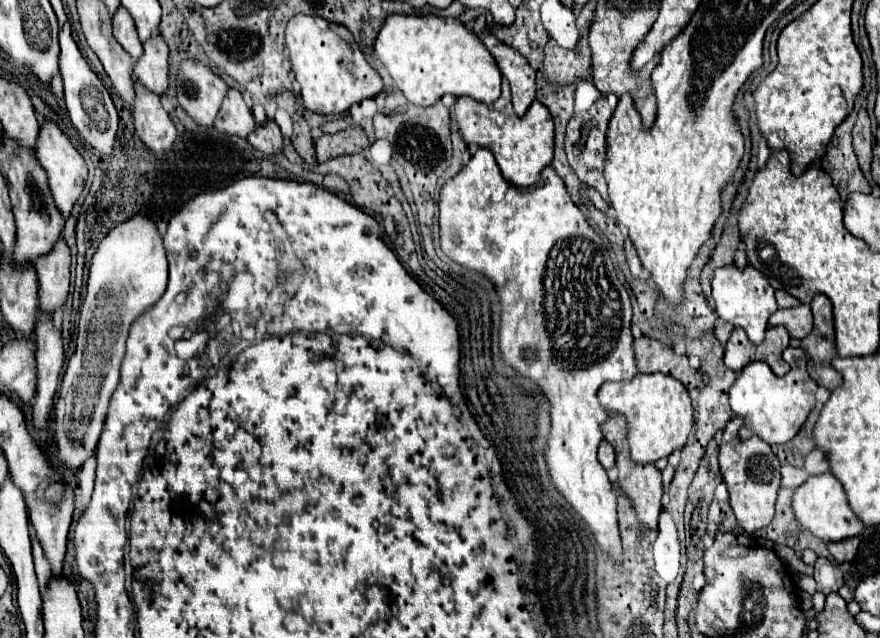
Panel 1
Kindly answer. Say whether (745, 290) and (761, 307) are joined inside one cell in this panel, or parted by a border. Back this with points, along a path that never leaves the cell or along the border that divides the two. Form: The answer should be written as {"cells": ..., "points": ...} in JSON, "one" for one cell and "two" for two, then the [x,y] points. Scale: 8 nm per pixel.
{"cells":"one","points":[[745,301]]}

